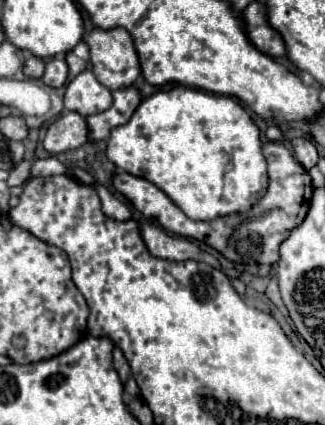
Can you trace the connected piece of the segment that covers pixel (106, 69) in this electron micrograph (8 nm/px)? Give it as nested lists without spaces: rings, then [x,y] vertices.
[[[115,27],[111,31],[93,29],[87,35],[87,45],[91,49],[93,73],[107,89],[115,91],[129,87],[141,75],[133,39],[123,27]]]

